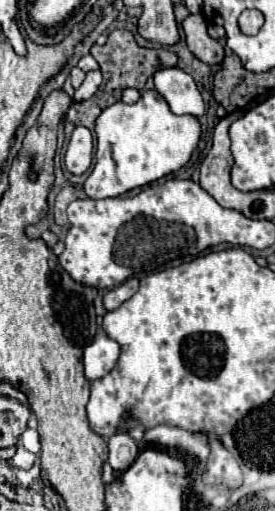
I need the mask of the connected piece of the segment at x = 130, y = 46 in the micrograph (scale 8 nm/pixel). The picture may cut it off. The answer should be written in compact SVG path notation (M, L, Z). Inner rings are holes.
M118 28L114 32L110 32L108 40L104 46L92 46L90 54L96 58L96 62L100 64L100 70L104 74L104 80L98 88L98 92L90 98L90 100L84 100L84 102L74 102L70 106L70 110L66 112L66 120L64 120L64 135L65 143L62 150L66 150L67 142L69 142L70 136L72 136L72 130L74 126L84 126L84 128L90 128L94 138L93 159L95 160L96 151L96 134L94 132L94 120L98 118L98 114L108 108L110 104L118 102L120 100L120 94L124 88L136 88L136 90L142 90L146 80L156 72L158 66L176 66L178 62L178 54L168 50L168 48L140 48L132 36L130 30L126 28Z

